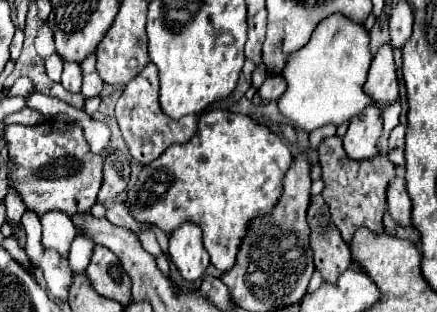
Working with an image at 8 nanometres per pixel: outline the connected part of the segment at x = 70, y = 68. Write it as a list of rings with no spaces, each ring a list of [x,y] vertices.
[[[64,63],[62,85],[70,93],[80,93],[80,87],[82,87],[82,69],[80,69],[78,63]]]

